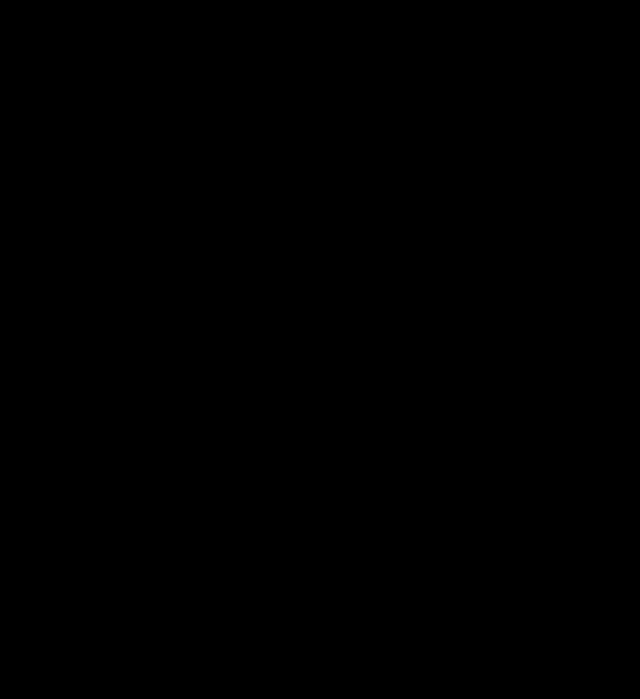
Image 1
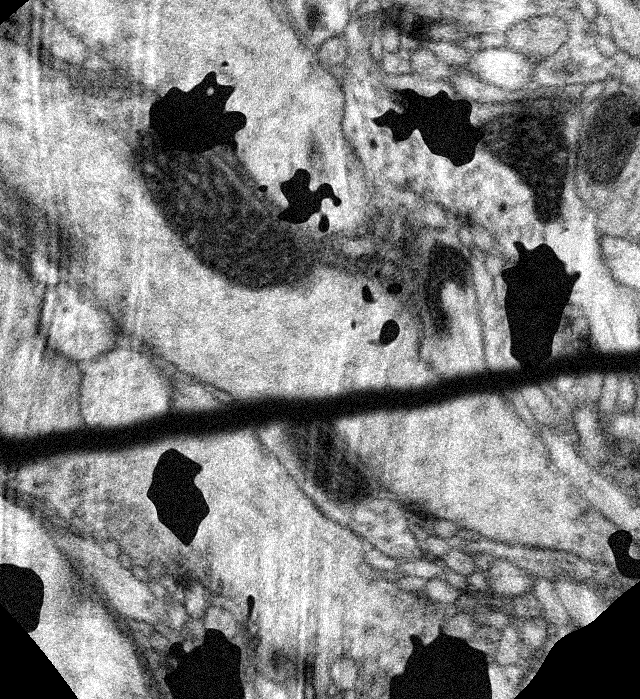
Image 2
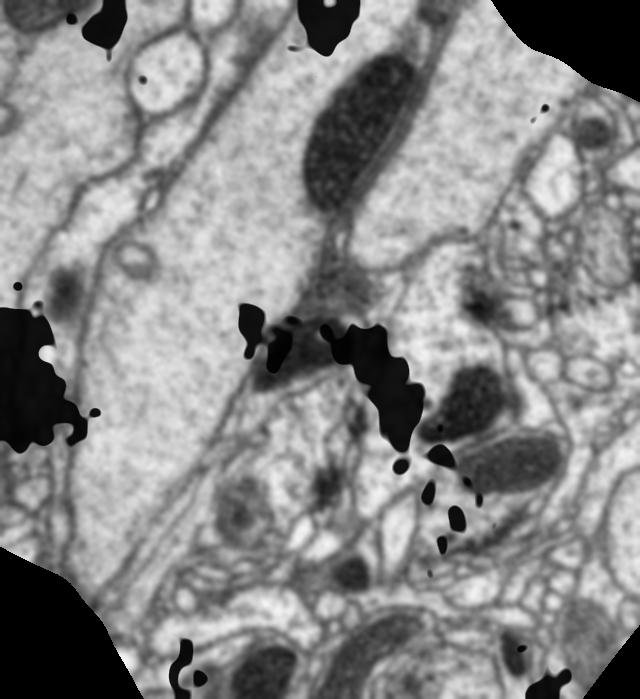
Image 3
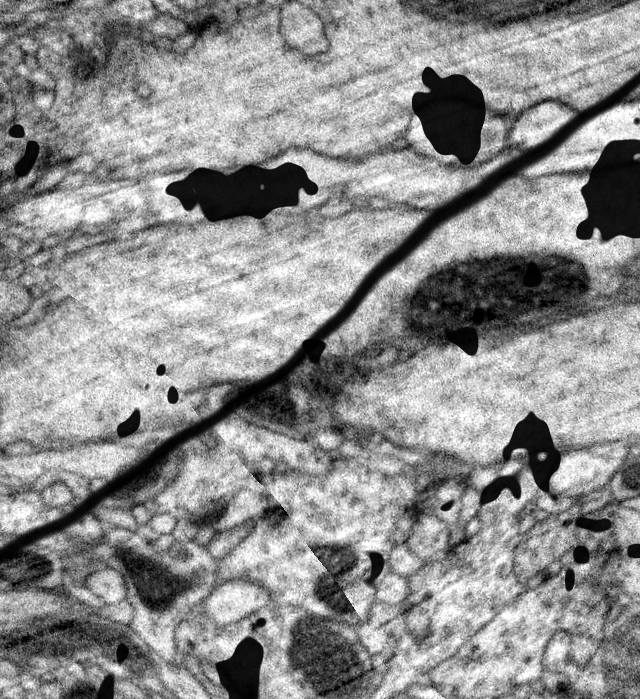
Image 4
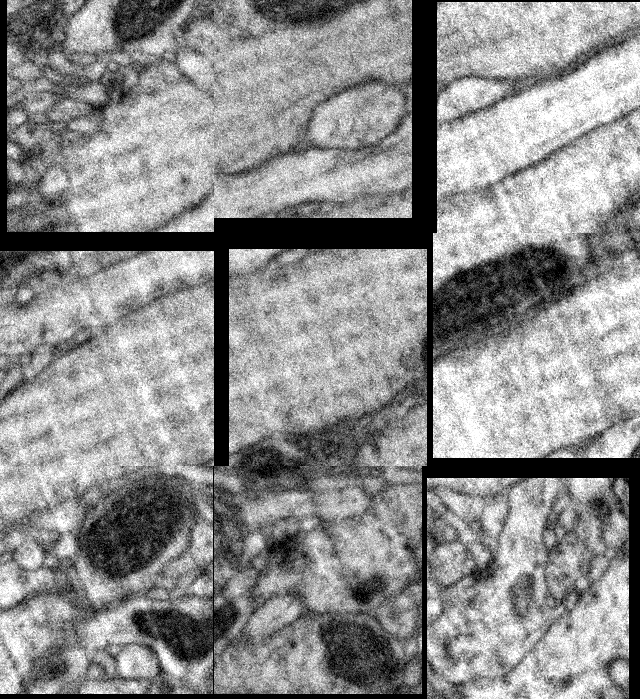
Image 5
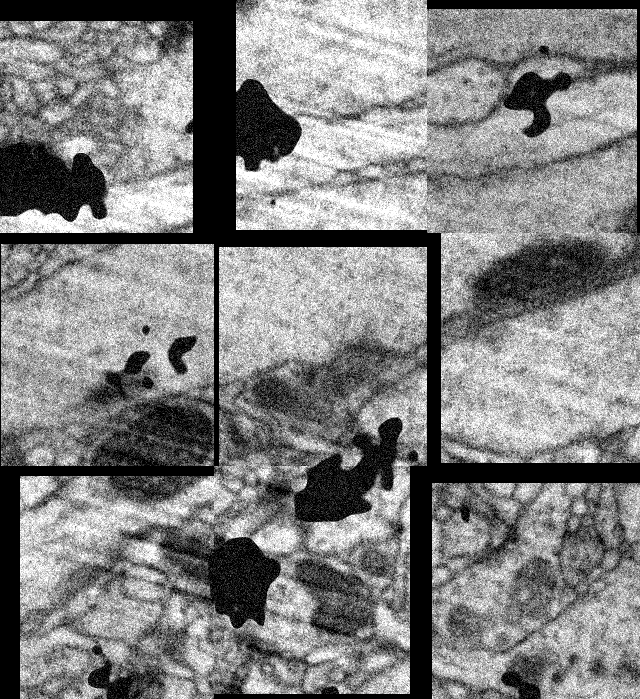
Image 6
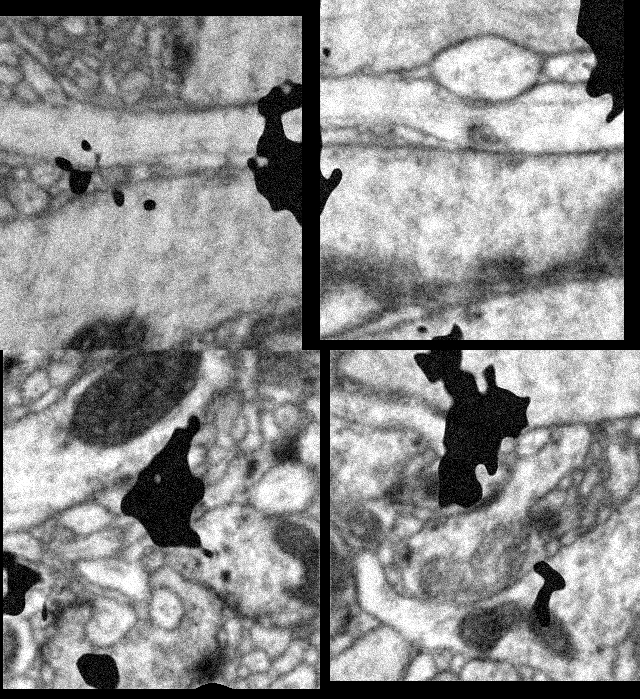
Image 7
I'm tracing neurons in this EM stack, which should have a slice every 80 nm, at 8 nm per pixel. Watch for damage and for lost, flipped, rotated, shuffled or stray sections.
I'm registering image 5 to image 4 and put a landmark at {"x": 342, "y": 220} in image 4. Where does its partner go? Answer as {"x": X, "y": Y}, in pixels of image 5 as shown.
{"x": 298, "y": 267}

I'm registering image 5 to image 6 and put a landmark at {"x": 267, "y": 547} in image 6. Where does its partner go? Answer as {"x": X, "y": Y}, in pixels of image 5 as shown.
{"x": 284, "y": 612}

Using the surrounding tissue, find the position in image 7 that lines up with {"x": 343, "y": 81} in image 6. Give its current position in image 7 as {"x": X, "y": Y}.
{"x": 334, "y": 44}

